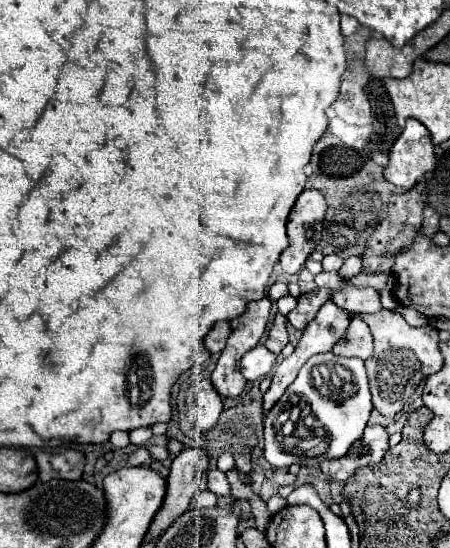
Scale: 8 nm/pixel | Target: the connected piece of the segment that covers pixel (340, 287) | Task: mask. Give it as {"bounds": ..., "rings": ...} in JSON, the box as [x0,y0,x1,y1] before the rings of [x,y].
{"bounds":[314,272,381,314],"rings":[[[321,272],[314,277],[317,286],[331,290],[331,300],[351,314],[375,314],[381,308],[379,292],[375,288],[357,288],[349,284],[339,272]]]}

